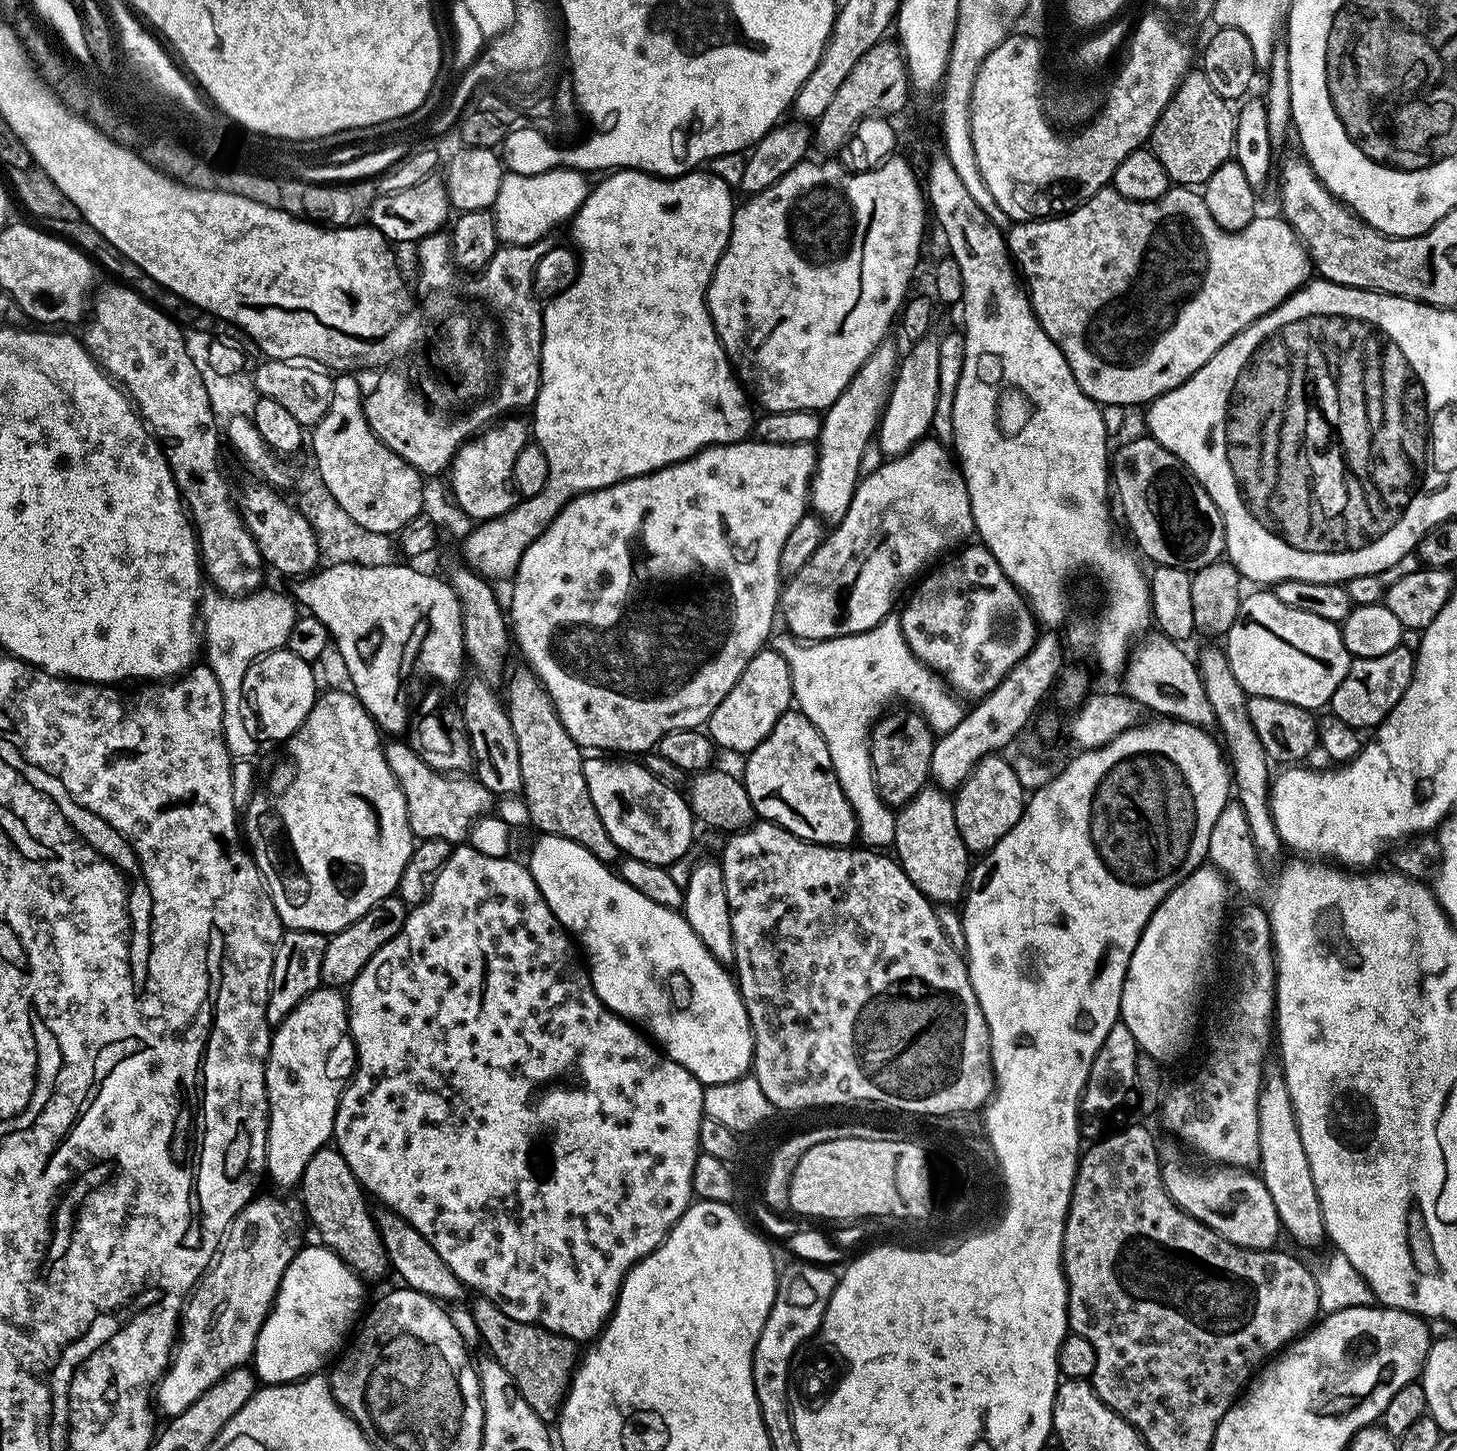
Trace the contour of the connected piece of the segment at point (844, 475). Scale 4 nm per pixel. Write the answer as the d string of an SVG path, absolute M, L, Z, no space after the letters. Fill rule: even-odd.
M885 342L862 362L858 374L838 394L838 398L826 409L822 416L822 430L815 445L816 472L812 475L810 489L810 508L825 525L835 526L846 514L850 502L856 493L857 484L861 483L859 467L863 454L873 443L880 426L880 417L888 403L888 391L896 378L898 351L891 342Z

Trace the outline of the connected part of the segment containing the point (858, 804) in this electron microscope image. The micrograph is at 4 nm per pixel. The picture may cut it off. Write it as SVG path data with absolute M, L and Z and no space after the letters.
M889 614L882 622L878 622L878 626L865 632L829 640L801 642L791 634L783 635L773 635L770 640L771 647L782 658L786 658L786 666L790 670L792 679L795 707L806 718L810 718L810 722L814 722L814 726L822 734L830 750L832 769L842 786L842 794L846 794L856 815L856 830L859 839L872 850L891 849L896 842L894 838L896 812L889 808L878 794L876 774L872 770L870 733L878 717L889 707L887 704L891 700L905 700L908 703L905 705L911 706L927 719L933 733L943 734L954 730L954 726L958 726L958 722L963 720L966 713L965 707L962 708L960 704L962 702L950 691L944 679L937 676L912 653L902 634L899 615Z

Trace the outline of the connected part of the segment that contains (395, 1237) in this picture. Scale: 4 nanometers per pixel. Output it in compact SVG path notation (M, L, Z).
M381 1207L379 1211L375 1213L376 1229L382 1238L391 1271L400 1275L399 1283L426 1294L431 1300L449 1302L448 1300L462 1299L466 1295L465 1286L456 1277L454 1270L450 1270L446 1262L442 1262L438 1250L434 1250L434 1246L426 1242L426 1238L422 1238L422 1234L418 1234L418 1230L414 1230L414 1226L406 1222L406 1218L402 1218L391 1208Z

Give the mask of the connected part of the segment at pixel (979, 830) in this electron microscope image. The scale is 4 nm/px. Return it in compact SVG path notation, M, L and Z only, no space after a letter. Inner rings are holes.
M993 754L984 756L978 763L976 769L964 779L964 784L955 789L954 792L954 818L958 822L958 834L962 834L962 842L968 847L969 853L983 854L998 846L1002 838L1016 825L1024 813L1026 803L1026 791L1021 782L1018 782L1018 774L1012 769L1011 759L1003 755Z

